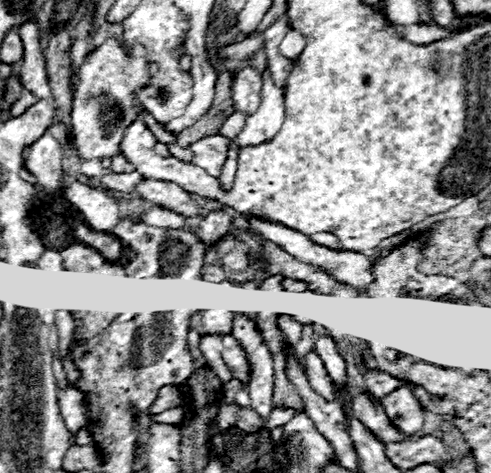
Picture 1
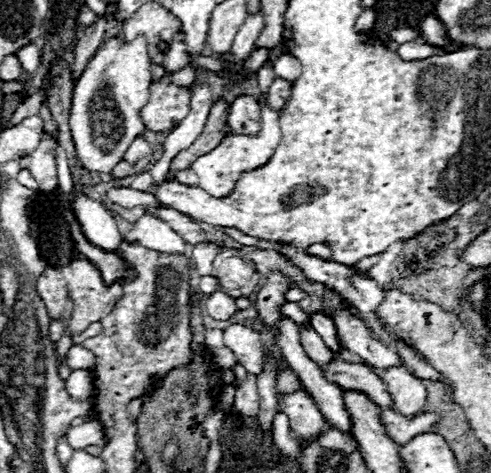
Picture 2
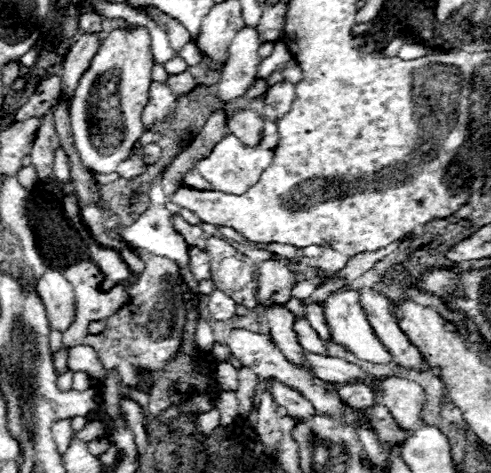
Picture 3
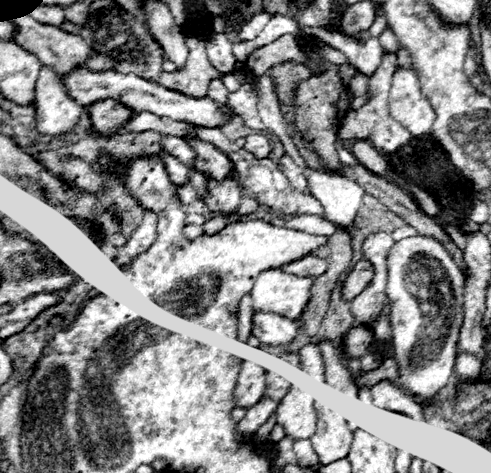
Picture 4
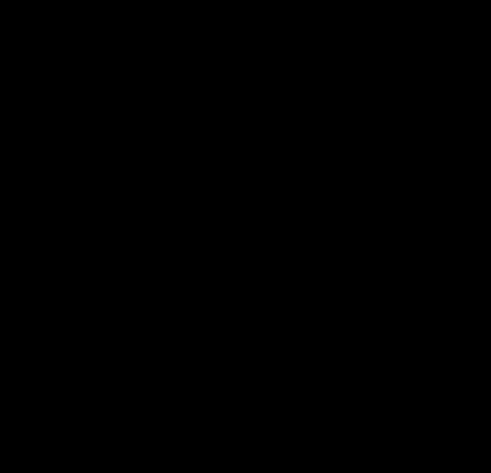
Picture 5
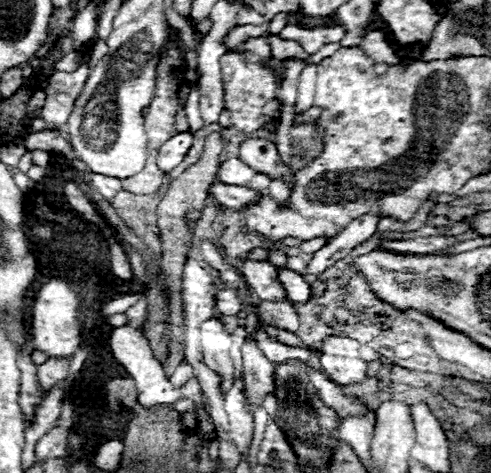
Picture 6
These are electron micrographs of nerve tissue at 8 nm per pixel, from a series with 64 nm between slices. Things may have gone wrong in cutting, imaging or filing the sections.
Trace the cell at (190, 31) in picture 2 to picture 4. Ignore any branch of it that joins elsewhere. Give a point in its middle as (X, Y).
(371, 457)

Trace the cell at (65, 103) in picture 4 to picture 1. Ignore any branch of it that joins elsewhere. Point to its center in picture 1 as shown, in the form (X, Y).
(404, 411)

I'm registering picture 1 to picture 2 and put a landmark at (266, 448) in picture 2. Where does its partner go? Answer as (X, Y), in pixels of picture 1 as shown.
(263, 464)

